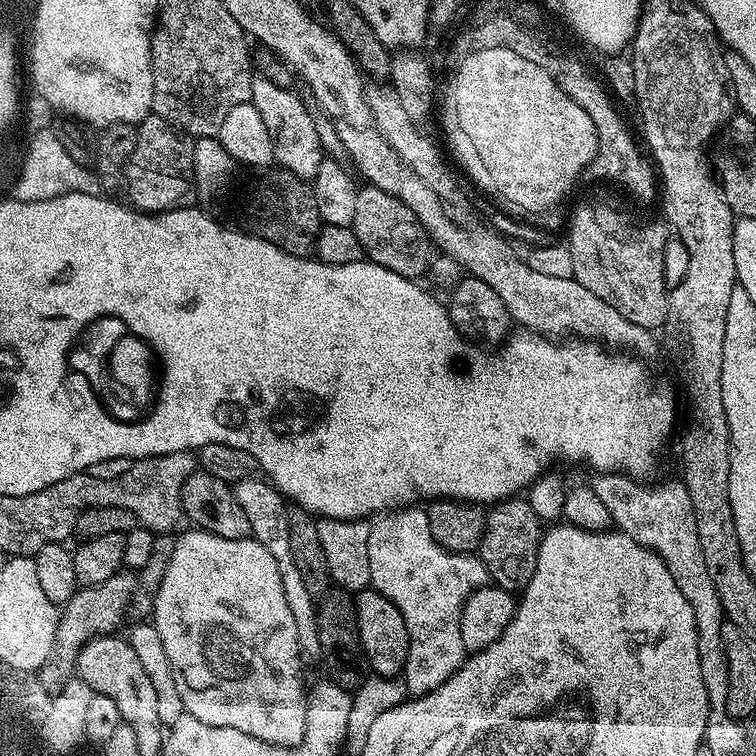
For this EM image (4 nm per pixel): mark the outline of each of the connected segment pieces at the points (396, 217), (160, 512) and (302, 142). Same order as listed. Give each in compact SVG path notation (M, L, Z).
M369 183L357 187L354 222L350 226L358 234L358 242L362 242L365 257L373 264L394 270L394 274L402 274L408 280L416 280L429 271L434 248L428 232L418 222L414 210L394 198L394 194L386 194L386 190L378 190L378 186Z
M191 453L169 456L168 459L153 460L152 464L140 464L120 480L120 504L116 509L124 509L134 514L137 523L157 534L166 534L179 520L183 519L181 510L182 486L186 478L196 470L196 460Z
M253 75L252 103L262 114L262 122L266 122L266 130L270 130L270 138L274 142L275 163L298 178L311 181L318 174L318 166L326 158L324 147L320 145L316 120L308 113L303 102L295 96L292 88L274 86L274 82L266 82L266 78Z

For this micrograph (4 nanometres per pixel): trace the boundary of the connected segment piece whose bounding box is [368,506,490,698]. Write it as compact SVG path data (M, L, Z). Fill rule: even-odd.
M401 506L377 515L370 524L368 549L371 587L390 598L394 606L398 606L402 619L406 621L406 630L410 634L410 654L406 658L402 673L404 685L408 687L408 696L415 698L438 690L438 686L442 686L446 678L453 676L466 659L462 646L460 615L468 595L489 583L486 566L480 561L479 555L447 552L442 546L438 546L438 542L434 542L430 534L427 511L420 506Z

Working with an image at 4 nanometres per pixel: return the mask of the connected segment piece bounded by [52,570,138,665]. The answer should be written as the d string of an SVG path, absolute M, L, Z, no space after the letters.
M121 570L106 578L106 582L77 587L76 593L68 599L66 607L60 612L58 630L52 647L52 660L61 660L62 663L71 665L89 640L115 633L116 627L123 622L124 615L129 615L137 583L137 577L131 571Z

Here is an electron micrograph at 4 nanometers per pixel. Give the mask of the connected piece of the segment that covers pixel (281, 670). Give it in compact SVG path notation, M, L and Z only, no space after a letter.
M188 530L184 537L176 540L174 550L170 554L170 562L164 568L160 585L154 598L154 606L150 623L162 637L162 647L166 649L166 658L170 658L170 670L174 670L174 682L178 685L178 694L182 697L182 706L187 715L198 718L198 722L206 722L206 726L226 726L234 730L242 730L242 734L250 734L267 744L277 744L280 748L297 748L304 740L306 726L306 684L304 688L304 672L300 669L302 649L298 642L298 626L294 614L290 614L290 606L286 602L286 590L282 590L282 574L278 570L278 562L270 555L266 546L251 538L235 540L222 538L218 534L210 534L203 530Z

